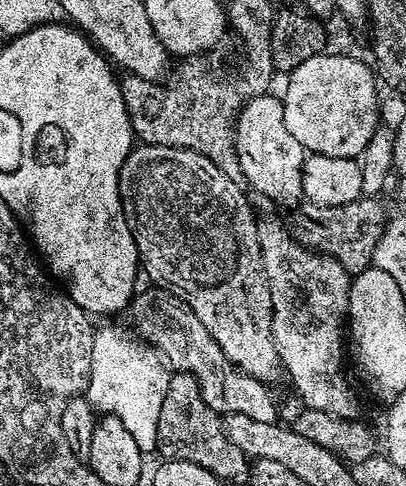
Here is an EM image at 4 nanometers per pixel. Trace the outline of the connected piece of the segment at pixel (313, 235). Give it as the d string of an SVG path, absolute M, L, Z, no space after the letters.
M363 197L352 201L347 207L341 208L338 223L321 223L318 219L302 219L296 227L296 238L303 247L317 249L337 259L343 269L351 276L358 275L374 261L374 250L384 233L388 222L388 211L381 203L382 199Z

